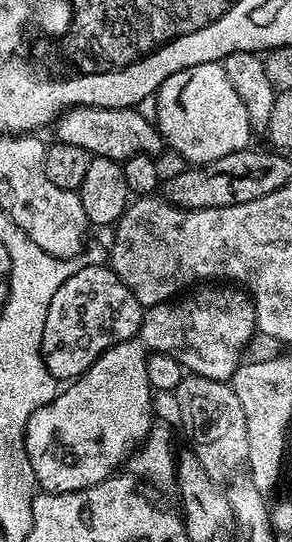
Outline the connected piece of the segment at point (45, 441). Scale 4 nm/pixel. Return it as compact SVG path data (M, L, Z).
M230 283L211 285L214 285L211 289L195 288L193 290L195 293L191 297L182 295L169 303L149 306L143 312L142 328L138 330L137 339L121 341L116 347L104 351L100 359L92 363L87 373L69 382L59 392L58 397L52 399L52 403L40 406L30 416L25 428L26 455L34 468L34 480L39 490L47 493L67 493L92 487L104 479L115 476L117 469L114 468L126 456L126 460L131 456L136 443L146 440L146 435L152 428L150 422L152 390L146 370L148 351L170 355L178 351L174 349L210 349L211 359L222 361L221 376L226 379L233 378L234 372L238 370L243 360L245 347L256 332L254 303L245 288L235 287Z

